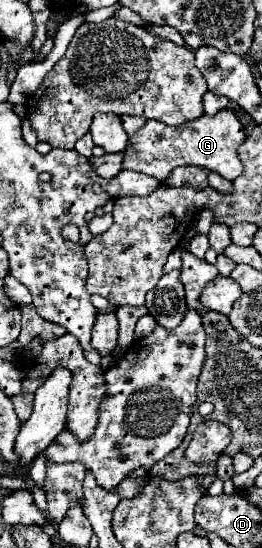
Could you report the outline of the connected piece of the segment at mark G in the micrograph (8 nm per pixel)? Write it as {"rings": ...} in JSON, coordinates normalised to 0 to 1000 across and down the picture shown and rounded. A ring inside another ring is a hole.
{"rings":[[[840,201],[824,212],[779,208],[702,230],[634,230],[603,219],[565,219],[527,241],[496,245],[489,266],[473,274],[466,307],[588,321],[603,332],[626,332],[649,314],[679,303],[779,303],[809,314],[832,314],[863,328],[893,328],[924,318],[924,296],[908,288],[908,266],[939,255],[931,230],[885,201]]]}

